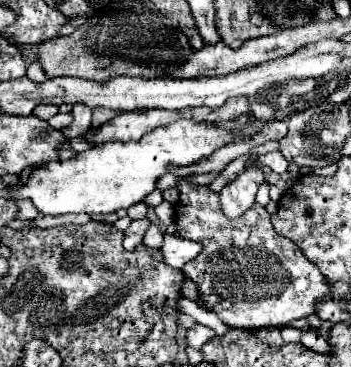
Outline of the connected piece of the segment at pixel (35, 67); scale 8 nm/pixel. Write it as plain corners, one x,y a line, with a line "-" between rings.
33,62
27,67
27,77
31,80
34,80
34,82
42,83
47,80
47,76
45,72
43,71
41,65
39,62

